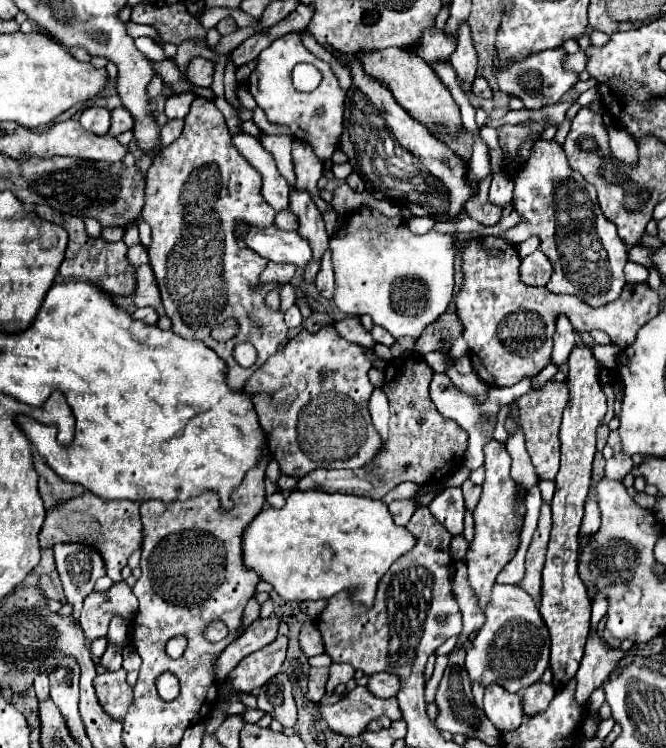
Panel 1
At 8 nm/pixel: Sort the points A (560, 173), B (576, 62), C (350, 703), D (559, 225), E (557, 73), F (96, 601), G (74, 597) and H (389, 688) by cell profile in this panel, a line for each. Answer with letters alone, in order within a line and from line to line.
A D
B
C
E
F
G
H

